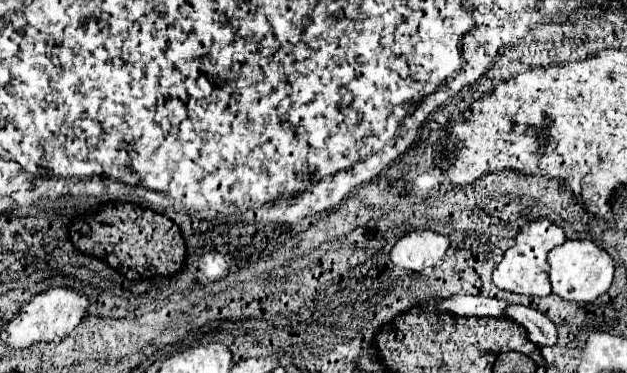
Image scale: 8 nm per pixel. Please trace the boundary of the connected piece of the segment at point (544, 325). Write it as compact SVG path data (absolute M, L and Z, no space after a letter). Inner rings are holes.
M510 305L504 311L506 317L514 319L528 331L528 339L538 347L552 347L556 345L556 325L544 317L544 313L536 309L528 309L524 305Z

